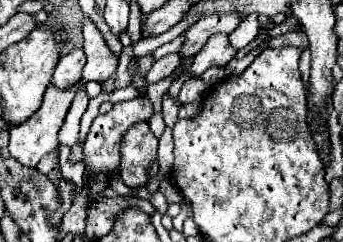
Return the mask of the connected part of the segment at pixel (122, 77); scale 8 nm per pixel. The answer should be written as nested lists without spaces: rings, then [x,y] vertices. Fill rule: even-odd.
[[[125,47],[120,62],[118,62],[118,70],[116,70],[116,88],[124,88],[130,84],[130,74],[128,74],[128,60],[132,58],[132,48]]]

